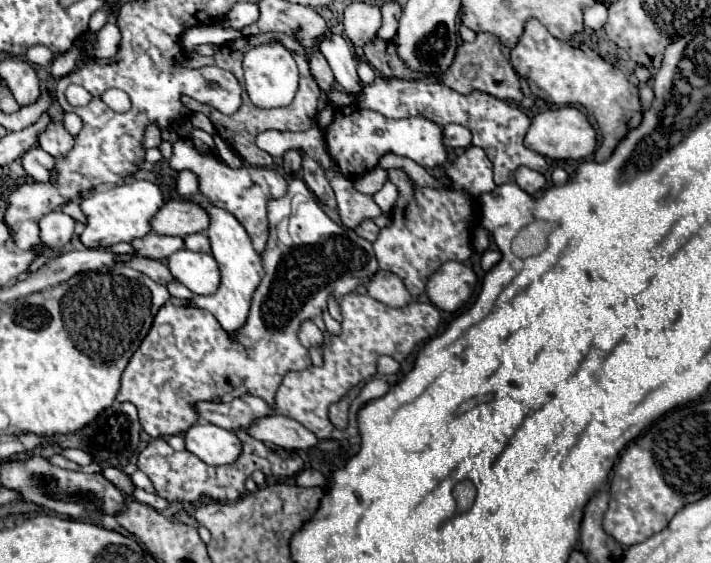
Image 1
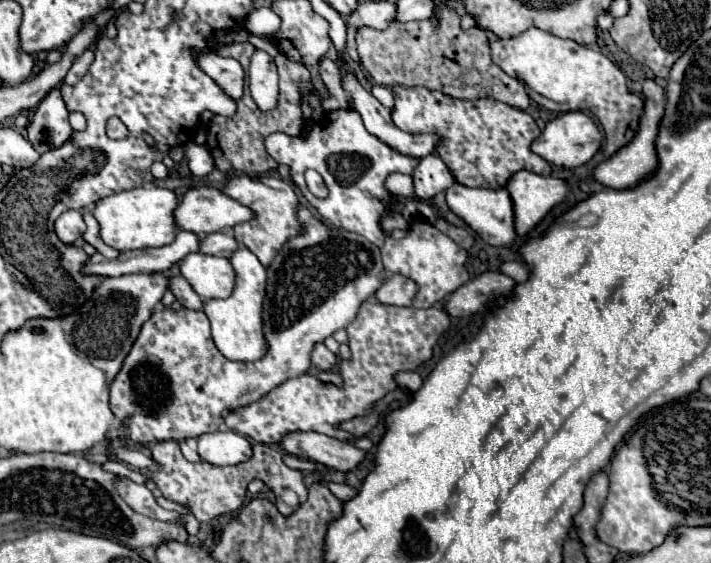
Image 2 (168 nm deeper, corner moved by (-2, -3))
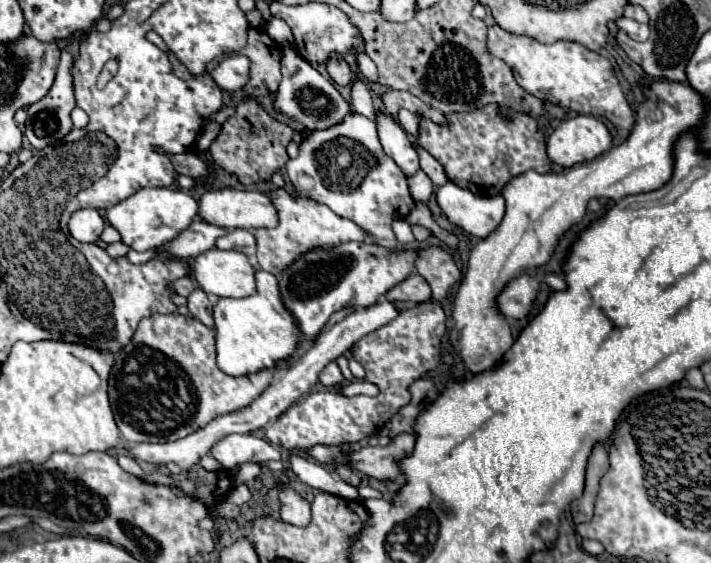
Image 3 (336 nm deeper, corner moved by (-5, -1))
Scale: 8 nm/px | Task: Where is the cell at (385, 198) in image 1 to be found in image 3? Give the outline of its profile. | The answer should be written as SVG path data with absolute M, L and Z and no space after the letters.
M414 140L414 146L416 146L418 156L420 156L420 168L430 176L432 184L434 184L434 186L446 184L448 178L446 178L446 172L444 172L444 168L442 168L442 164L440 164L432 154L428 154L416 140Z

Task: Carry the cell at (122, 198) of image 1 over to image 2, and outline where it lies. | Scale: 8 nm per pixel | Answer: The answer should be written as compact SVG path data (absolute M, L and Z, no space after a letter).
M141 186L133 190L125 190L119 194L113 194L109 198L103 198L97 202L97 208L93 210L93 216L97 218L101 226L101 238L111 248L123 252L123 250L139 250L139 248L157 248L171 244L177 234L175 224L175 208L179 206L175 192L159 186Z

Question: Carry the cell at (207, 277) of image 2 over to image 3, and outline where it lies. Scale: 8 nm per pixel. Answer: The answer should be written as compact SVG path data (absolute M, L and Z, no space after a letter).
M212 248L194 258L192 278L206 294L244 298L256 292L254 266L242 252Z

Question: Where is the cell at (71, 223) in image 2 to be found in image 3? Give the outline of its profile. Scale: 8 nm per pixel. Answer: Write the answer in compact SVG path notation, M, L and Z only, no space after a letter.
M92 208L76 210L68 222L68 230L78 242L96 242L104 226L106 224L102 216L98 214L98 210L92 210Z

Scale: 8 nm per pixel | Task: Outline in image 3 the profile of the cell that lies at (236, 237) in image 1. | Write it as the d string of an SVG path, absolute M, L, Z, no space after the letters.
M256 270L256 294L218 300L214 306L214 326L218 366L230 376L244 376L274 366L278 360L290 358L298 348L300 330L280 300L276 276L264 270Z

